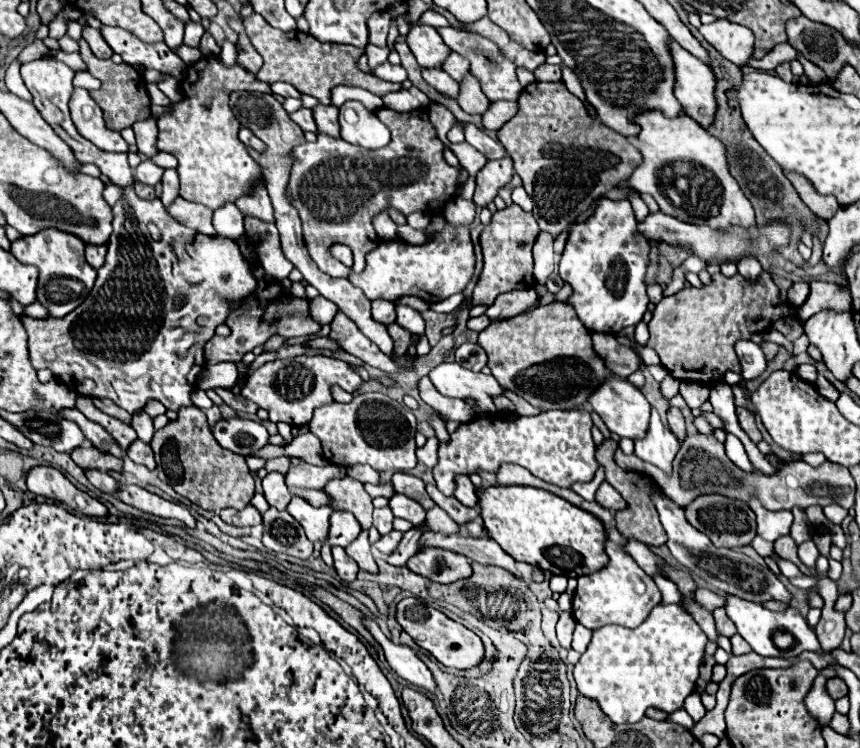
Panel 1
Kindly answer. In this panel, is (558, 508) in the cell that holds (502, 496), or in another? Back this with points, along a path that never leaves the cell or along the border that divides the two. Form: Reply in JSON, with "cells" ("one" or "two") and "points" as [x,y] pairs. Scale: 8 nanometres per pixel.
{"cells":"one","points":[[529,510]]}

